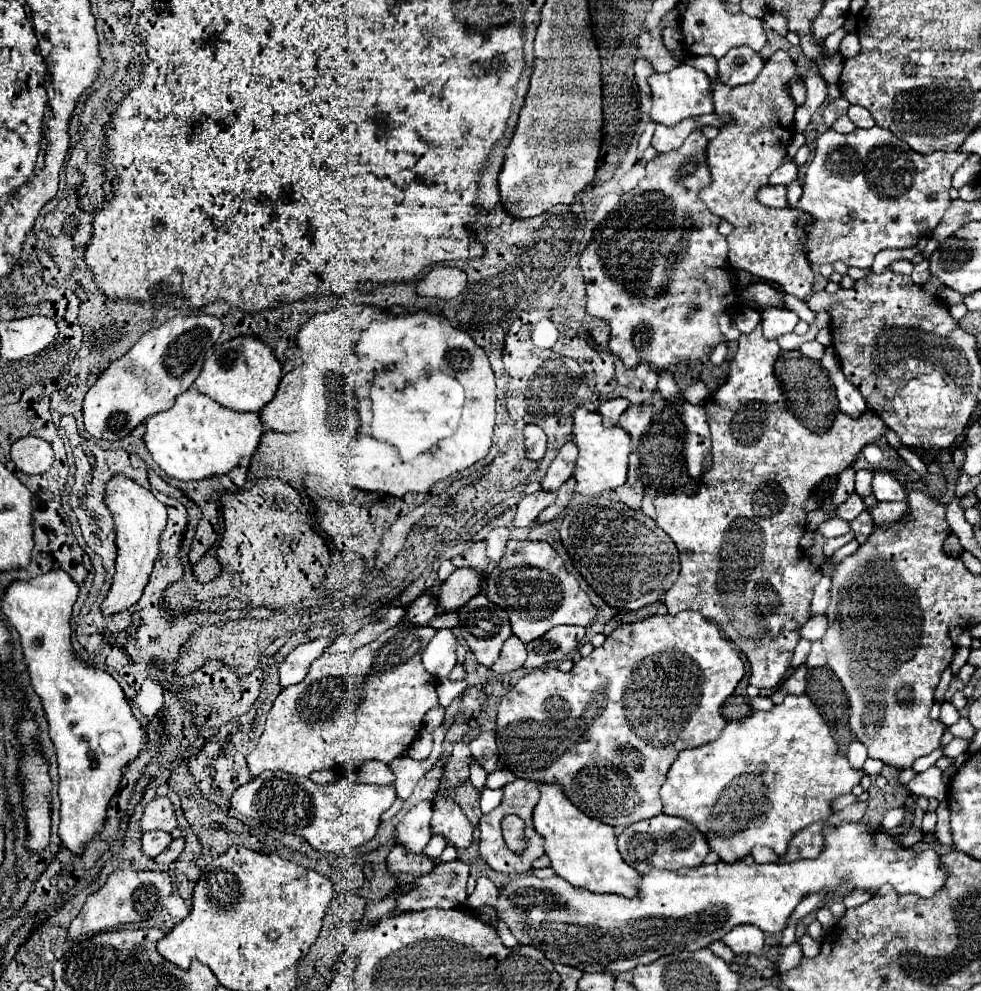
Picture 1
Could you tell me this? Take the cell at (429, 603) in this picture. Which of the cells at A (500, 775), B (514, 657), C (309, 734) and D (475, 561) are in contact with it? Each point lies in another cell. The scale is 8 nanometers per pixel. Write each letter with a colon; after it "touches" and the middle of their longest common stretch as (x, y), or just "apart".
A: apart
B: apart
C: touches (413, 624)
D: apart

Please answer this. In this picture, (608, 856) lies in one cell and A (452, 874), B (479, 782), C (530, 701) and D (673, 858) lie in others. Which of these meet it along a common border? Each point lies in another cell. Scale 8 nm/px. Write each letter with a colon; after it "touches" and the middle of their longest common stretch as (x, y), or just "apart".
A: apart
B: apart
C: touches (576, 805)
D: touches (622, 857)

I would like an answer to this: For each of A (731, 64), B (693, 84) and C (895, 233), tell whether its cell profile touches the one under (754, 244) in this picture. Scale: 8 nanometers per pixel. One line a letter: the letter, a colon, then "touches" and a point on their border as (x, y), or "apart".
A: touches (742, 84)
B: touches (713, 98)
C: touches (807, 224)

